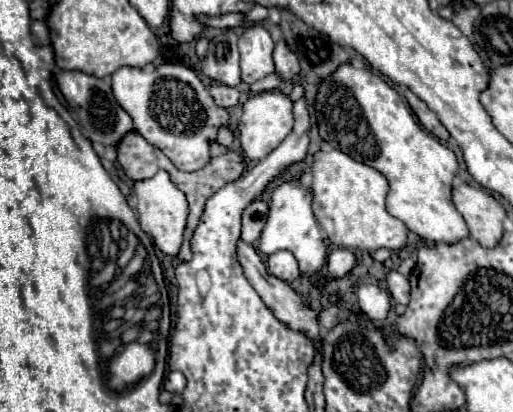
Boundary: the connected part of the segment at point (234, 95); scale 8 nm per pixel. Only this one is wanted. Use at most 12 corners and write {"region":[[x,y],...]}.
{"region":[[211,84],[215,104],[231,108],[239,102],[239,90]]}

